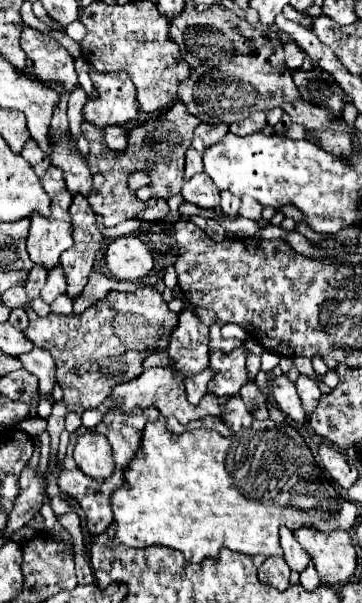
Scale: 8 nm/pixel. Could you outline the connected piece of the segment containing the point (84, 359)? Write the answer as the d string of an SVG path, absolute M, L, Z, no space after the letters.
M141 286L137 292L109 292L103 300L89 306L81 314L75 314L75 312L71 312L67 316L65 314L49 314L45 318L41 318L37 314L33 318L29 316L29 328L25 330L25 334L29 340L35 342L35 346L51 352L55 366L57 366L57 382L65 392L63 402L53 404L53 410L47 416L47 430L51 434L50 461L47 473L51 473L55 468L63 416L67 412L75 412L81 416L85 410L97 408L111 394L111 388L139 376L143 372L143 360L151 352L167 346L167 336L171 334L171 330L175 326L177 326L177 314L173 314L167 308L163 296L153 286Z

